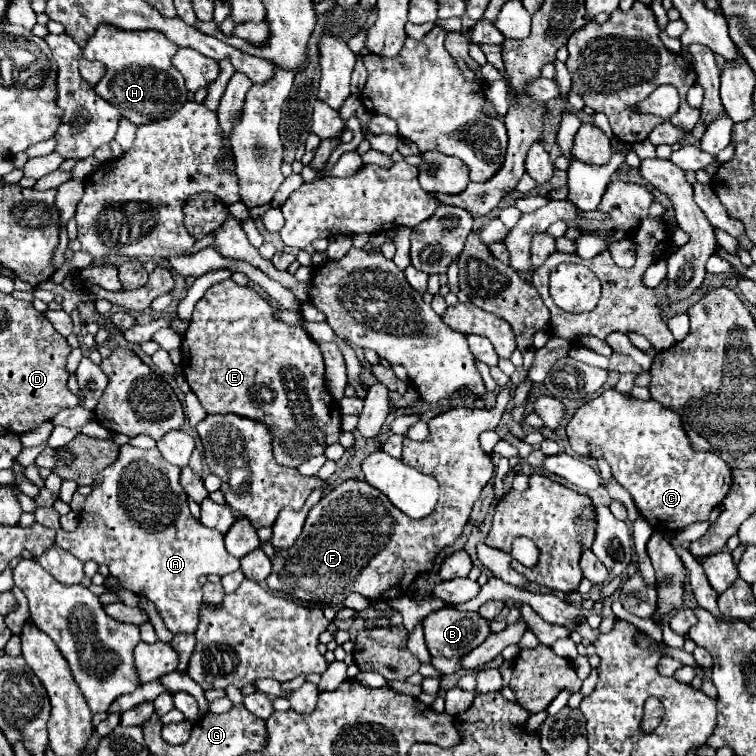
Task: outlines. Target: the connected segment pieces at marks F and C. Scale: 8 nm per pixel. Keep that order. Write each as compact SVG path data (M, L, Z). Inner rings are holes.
M502 389L498 393L498 403L494 409L468 409L468 407L454 407L446 413L440 413L428 421L430 435L424 441L412 441L404 439L404 455L410 455L410 463L416 463L418 471L436 473L436 459L432 457L456 457L456 475L452 473L440 473L440 485L442 495L436 505L436 509L424 517L424 519L410 519L408 515L400 513L398 507L394 507L378 489L370 487L366 481L344 481L342 485L334 487L330 493L326 493L308 513L306 525L302 529L300 539L288 549L278 549L274 553L272 561L272 573L268 575L266 583L274 591L282 591L288 595L294 595L302 601L314 601L314 603L342 603L350 593L360 593L370 601L390 601L394 597L406 595L412 581L418 577L418 573L428 573L432 569L432 561L436 553L448 545L452 545L464 525L468 523L470 511L474 501L478 499L480 491L486 487L486 483L494 475L494 463L488 455L484 455L480 447L480 433L494 431L500 423L500 417L510 401L510 391Z
M606 389L576 411L566 433L570 447L576 453L586 457L604 457L610 463L614 479L632 495L644 519L656 527L658 533L678 533L696 521L706 521L710 511L718 507L730 491L730 467L718 455L696 451L680 423L680 417L654 399L640 401L614 389Z

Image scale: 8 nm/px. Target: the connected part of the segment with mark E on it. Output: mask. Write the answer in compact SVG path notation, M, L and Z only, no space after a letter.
M232 279L214 283L194 305L190 325L182 339L182 373L200 399L206 413L236 413L270 425L274 435L274 459L286 467L298 467L340 437L340 407L324 385L324 361L316 341L298 325L276 319L276 309L252 287L240 287Z

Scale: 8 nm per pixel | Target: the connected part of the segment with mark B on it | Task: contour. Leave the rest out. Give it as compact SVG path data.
M442 607L424 619L424 635L430 655L464 657L490 635L490 623L478 613Z

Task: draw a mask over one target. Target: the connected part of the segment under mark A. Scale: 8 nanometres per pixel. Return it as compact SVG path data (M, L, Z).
M122 445L116 463L106 467L94 481L92 493L86 497L86 505L80 513L80 523L74 531L58 531L56 545L70 551L82 563L96 561L98 565L108 565L110 575L120 581L120 585L138 597L144 597L156 605L166 629L176 633L194 633L198 623L198 611L202 605L202 591L198 577L202 575L228 575L240 567L238 559L232 557L224 547L224 535L216 529L204 527L192 517L188 509L188 497L178 483L180 467L170 465L158 449L136 449L132 445Z

